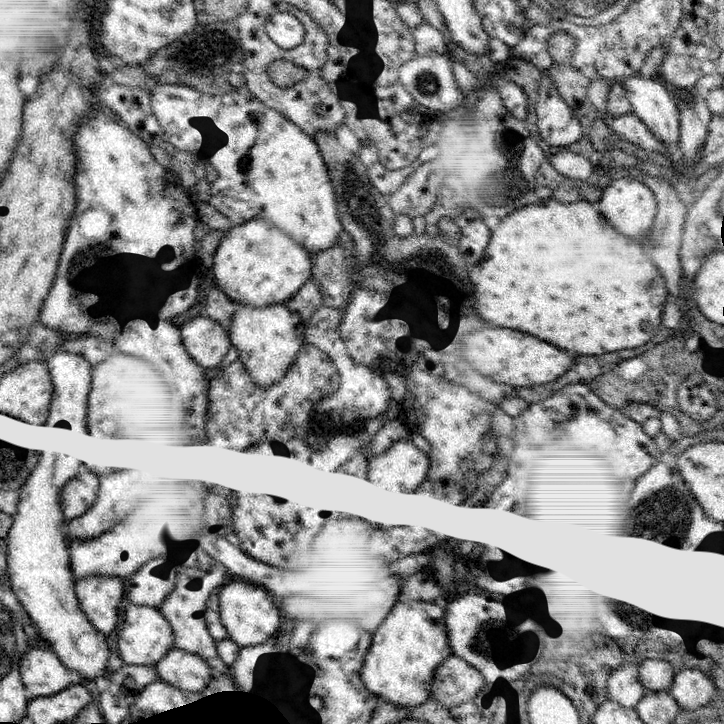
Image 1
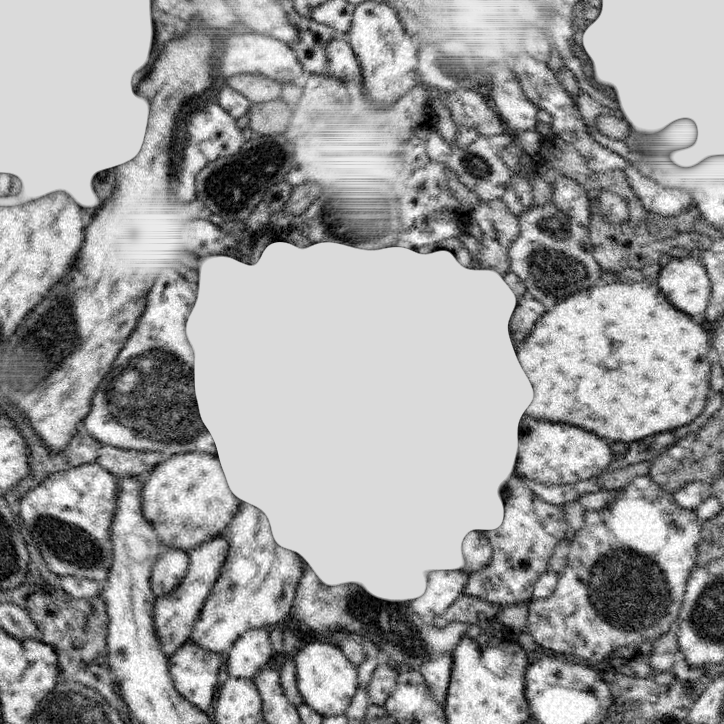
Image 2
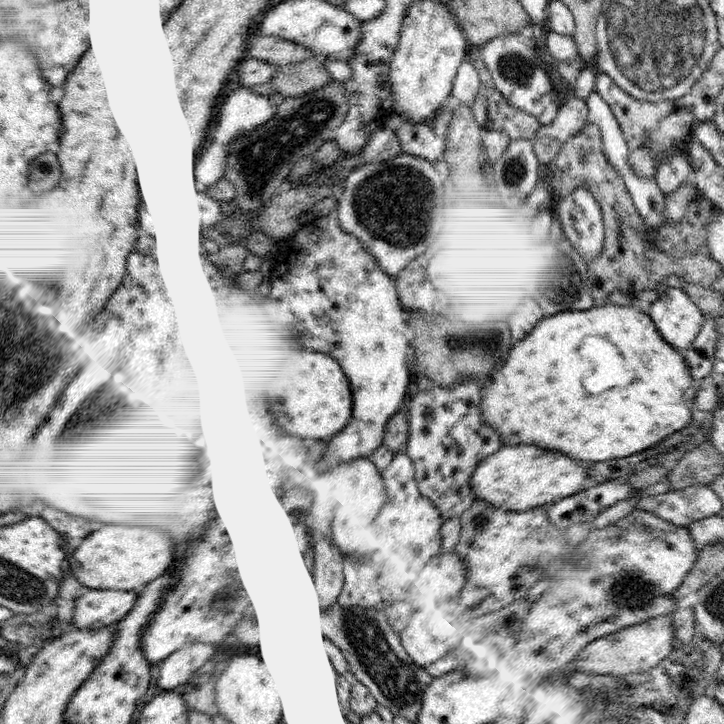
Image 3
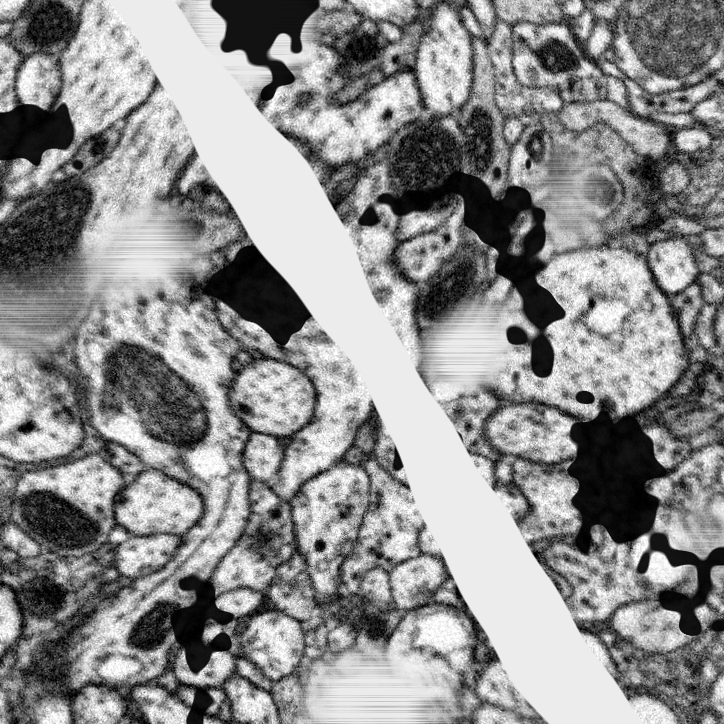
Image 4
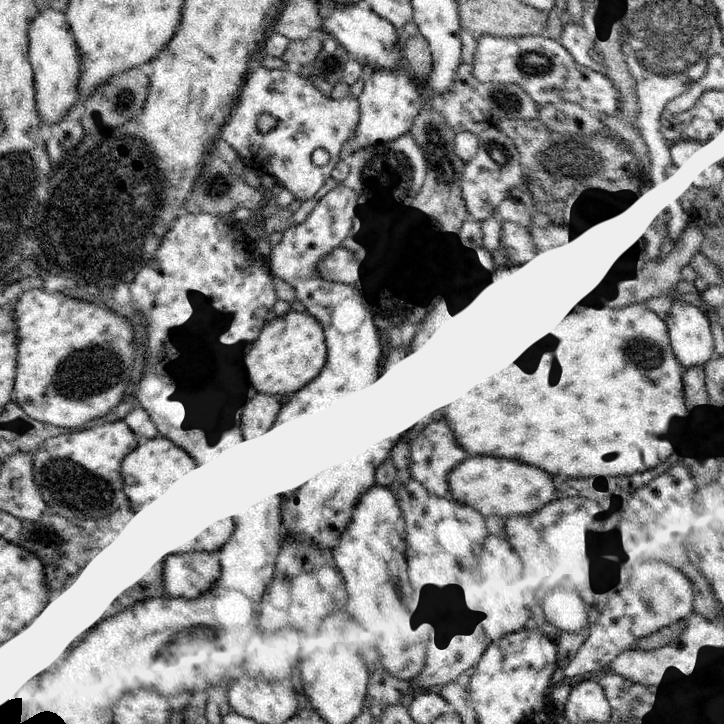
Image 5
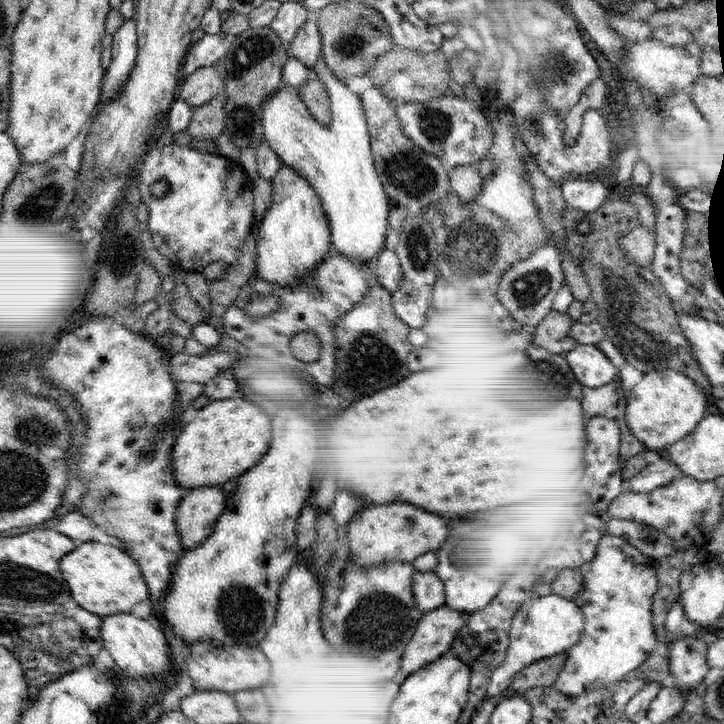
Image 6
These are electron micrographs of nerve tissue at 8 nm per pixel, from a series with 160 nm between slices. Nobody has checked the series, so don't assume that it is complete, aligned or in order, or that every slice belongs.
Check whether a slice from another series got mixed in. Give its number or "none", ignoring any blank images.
none

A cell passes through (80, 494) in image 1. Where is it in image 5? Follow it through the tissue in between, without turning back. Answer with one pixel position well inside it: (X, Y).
(188, 577)

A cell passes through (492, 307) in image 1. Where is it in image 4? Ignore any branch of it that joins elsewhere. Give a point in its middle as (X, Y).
(592, 332)

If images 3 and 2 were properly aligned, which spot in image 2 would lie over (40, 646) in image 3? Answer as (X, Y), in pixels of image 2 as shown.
(120, 622)

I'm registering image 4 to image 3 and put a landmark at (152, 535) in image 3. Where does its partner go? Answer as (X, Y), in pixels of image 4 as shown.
(193, 479)

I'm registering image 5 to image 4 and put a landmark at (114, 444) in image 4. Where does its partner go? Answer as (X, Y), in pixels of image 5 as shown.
(132, 405)

